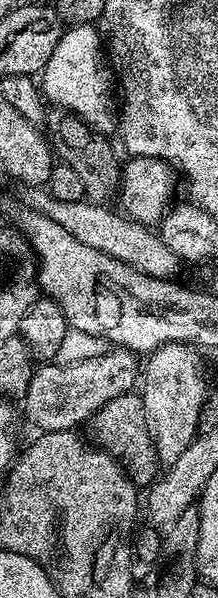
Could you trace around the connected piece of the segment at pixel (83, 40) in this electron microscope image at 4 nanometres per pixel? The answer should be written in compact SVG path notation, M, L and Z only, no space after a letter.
M95 24L73 25L65 28L58 39L58 47L54 47L54 55L46 63L44 72L39 74L38 84L47 100L61 105L69 114L81 117L91 125L97 133L111 134L118 125L118 101L114 96L114 70L106 56L106 42L100 36L99 28Z

